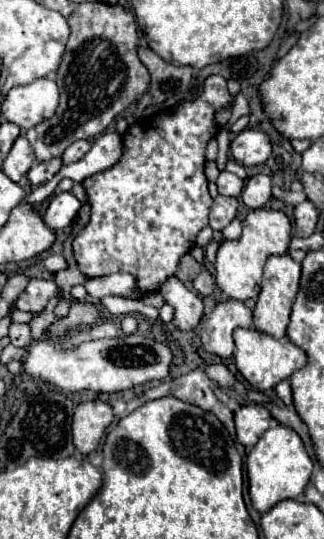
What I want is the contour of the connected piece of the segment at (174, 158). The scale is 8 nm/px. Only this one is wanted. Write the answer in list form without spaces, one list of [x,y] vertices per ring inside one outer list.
[[[219,75],[207,77],[199,97],[193,101],[177,105],[171,113],[157,113],[131,125],[123,137],[125,151],[121,159],[111,169],[95,173],[83,181],[83,187],[89,195],[91,221],[73,241],[73,253],[79,269],[87,277],[101,277],[121,271],[135,275],[139,289],[157,291],[163,279],[175,273],[179,259],[191,251],[197,233],[209,221],[209,207],[213,199],[207,191],[207,177],[203,173],[205,147],[207,141],[217,133],[217,125],[213,123],[215,109],[229,103],[231,95],[225,79]]]

